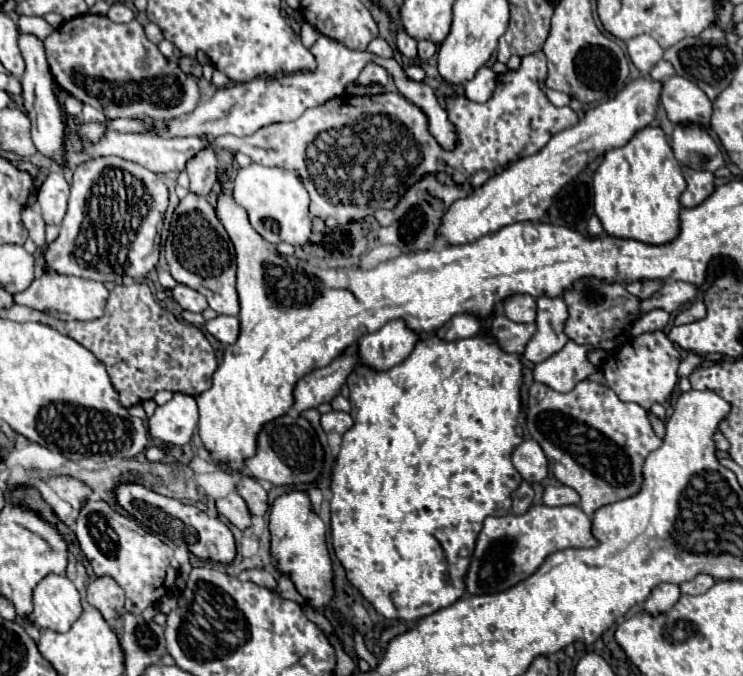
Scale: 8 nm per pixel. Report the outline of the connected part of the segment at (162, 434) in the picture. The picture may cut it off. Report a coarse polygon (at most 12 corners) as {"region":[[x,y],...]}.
{"region":[[177,394],[147,420],[149,436],[183,446],[197,426],[197,402]]}

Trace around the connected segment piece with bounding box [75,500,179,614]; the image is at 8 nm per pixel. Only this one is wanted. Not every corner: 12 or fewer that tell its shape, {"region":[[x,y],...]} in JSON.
{"region":[[105,500],[75,534],[141,614],[175,584],[173,548]]}

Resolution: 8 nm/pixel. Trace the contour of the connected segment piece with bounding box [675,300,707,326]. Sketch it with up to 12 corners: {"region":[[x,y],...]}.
{"region":[[691,304],[675,316],[675,326],[707,316],[705,304]]}

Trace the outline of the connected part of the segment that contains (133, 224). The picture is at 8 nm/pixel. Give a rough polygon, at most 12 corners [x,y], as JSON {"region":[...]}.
{"region":[[99,156],[73,174],[47,268],[97,282],[159,260],[165,182]]}

